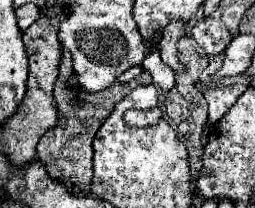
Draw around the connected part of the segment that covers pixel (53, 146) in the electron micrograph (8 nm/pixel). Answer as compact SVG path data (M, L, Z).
M63 49L61 53L61 73L59 79L55 83L55 101L57 101L57 111L59 111L59 121L53 129L49 129L37 145L37 157L41 157L41 161L47 165L49 175L53 179L63 179L63 181L71 181L73 185L81 190L86 187L86 183L90 185L91 177L93 177L93 139L97 129L101 127L101 123L109 117L109 113L113 111L113 107L117 105L117 101L121 101L131 89L135 89L137 85L147 85L153 83L151 75L147 71L143 71L139 77L135 77L129 83L115 83L111 89L101 91L101 93L89 93L81 87L71 87L67 81L73 75L73 59L71 53L67 49Z

